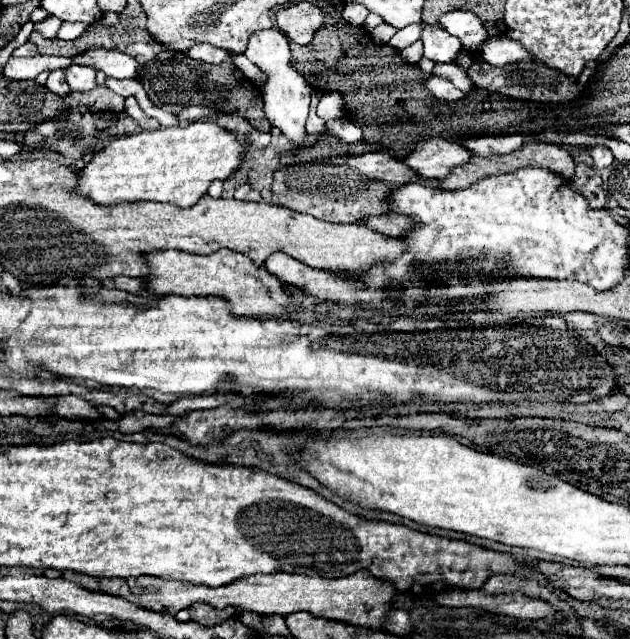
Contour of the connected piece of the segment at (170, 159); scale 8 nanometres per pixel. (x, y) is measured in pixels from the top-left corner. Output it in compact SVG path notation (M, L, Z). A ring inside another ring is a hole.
M192 121L186 127L170 127L142 131L114 139L108 147L92 157L80 171L78 195L84 195L100 205L160 201L178 207L196 205L208 193L212 181L226 181L240 169L244 149L234 131L228 131L214 121Z

